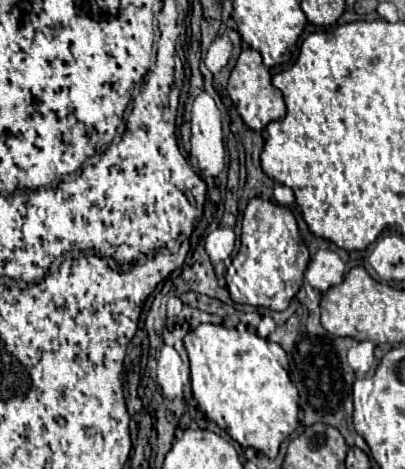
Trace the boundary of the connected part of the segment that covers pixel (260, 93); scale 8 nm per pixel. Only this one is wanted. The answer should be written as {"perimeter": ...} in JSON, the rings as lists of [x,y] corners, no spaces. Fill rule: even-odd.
{"perimeter":[[[246,49],[246,51],[240,53],[238,63],[232,69],[232,75],[228,79],[226,89],[228,89],[228,95],[230,95],[232,103],[236,105],[236,111],[240,113],[240,117],[254,131],[262,131],[268,123],[280,121],[284,117],[284,113],[286,113],[282,93],[270,83],[270,71],[264,67],[262,55],[258,51],[254,51],[254,49]]]}

